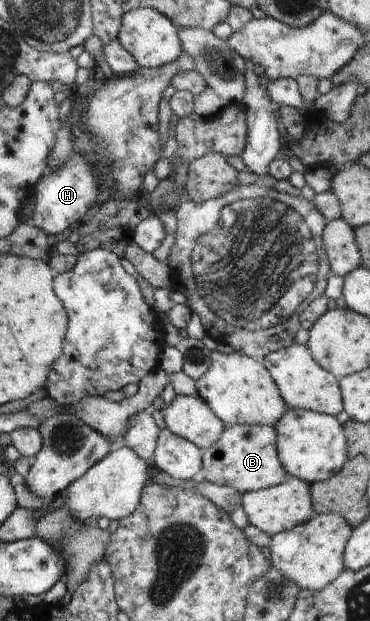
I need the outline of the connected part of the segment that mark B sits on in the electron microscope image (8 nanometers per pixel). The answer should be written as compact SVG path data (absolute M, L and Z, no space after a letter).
M232 425L226 427L219 439L206 449L203 454L202 467L206 470L206 480L218 486L231 486L242 494L270 488L283 483L288 476L283 464L279 461L276 448L277 432L275 427L262 425Z

